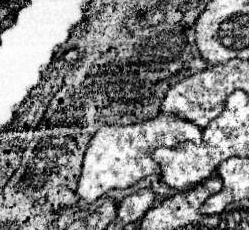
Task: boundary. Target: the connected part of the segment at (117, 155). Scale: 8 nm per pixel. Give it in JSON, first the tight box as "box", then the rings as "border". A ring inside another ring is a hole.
{"box":[77,114,201,204],"border":[[[159,114],[157,118],[145,120],[141,124],[131,124],[131,126],[101,126],[97,134],[91,138],[91,144],[85,152],[83,160],[83,170],[79,176],[79,186],[77,194],[87,202],[93,204],[101,196],[105,196],[109,190],[125,190],[139,180],[151,176],[157,172],[157,162],[151,158],[155,146],[179,146],[181,142],[193,140],[195,144],[201,142],[201,130],[175,116],[165,116]]]}

